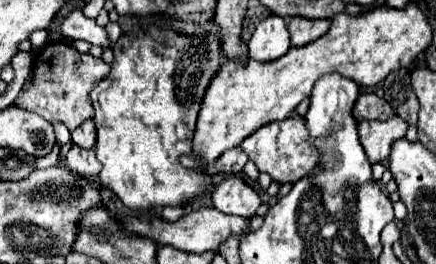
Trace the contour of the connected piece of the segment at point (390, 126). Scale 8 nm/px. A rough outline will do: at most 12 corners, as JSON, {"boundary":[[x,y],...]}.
{"boundary":[[400,117],[358,121],[370,163],[386,163],[408,125]]}

